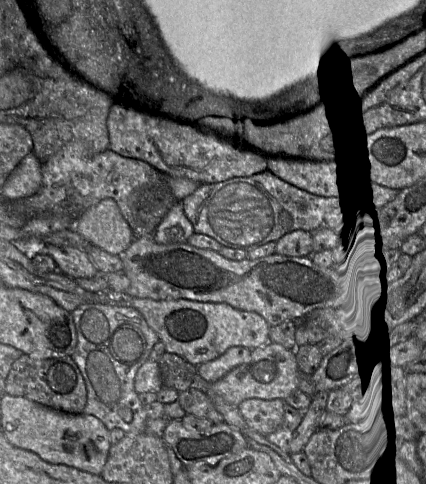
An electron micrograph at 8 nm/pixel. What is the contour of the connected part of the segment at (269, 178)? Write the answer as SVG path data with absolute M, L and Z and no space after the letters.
M266 161L266 170L253 176L236 177L216 184L201 184L182 200L182 205L196 233L210 236L223 246L250 251L278 241L291 230L317 230L325 213L318 208L320 197L281 179Z

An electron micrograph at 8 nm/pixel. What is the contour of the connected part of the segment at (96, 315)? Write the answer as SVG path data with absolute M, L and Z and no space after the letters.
M86 302L72 311L71 316L78 340L71 358L81 371L87 388L83 413L100 419L109 431L117 428L127 435L144 433L148 416L136 392L135 379L160 338L143 315L129 306Z

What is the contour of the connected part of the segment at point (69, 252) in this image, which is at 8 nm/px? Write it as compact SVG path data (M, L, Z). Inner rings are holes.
M46 244L43 253L52 257L61 273L70 278L91 278L99 273L87 252L78 248Z

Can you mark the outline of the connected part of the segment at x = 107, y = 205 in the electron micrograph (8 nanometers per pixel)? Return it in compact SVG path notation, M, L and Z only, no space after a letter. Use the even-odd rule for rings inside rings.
M103 199L77 218L69 230L73 230L112 255L122 256L135 240L135 236L123 218L117 203Z

